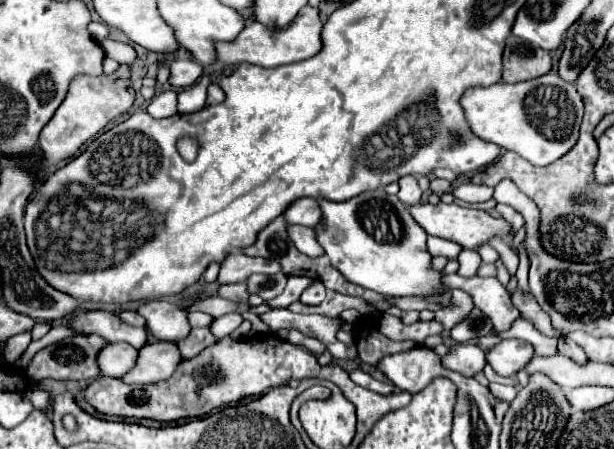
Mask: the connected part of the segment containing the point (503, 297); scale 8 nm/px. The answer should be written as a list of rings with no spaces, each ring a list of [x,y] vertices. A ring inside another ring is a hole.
[[[447,274],[443,280],[449,288],[461,288],[467,292],[473,298],[473,304],[491,318],[497,332],[511,328],[511,324],[519,318],[519,310],[513,306],[507,288],[497,278],[483,278],[477,274],[463,278],[459,274]]]

